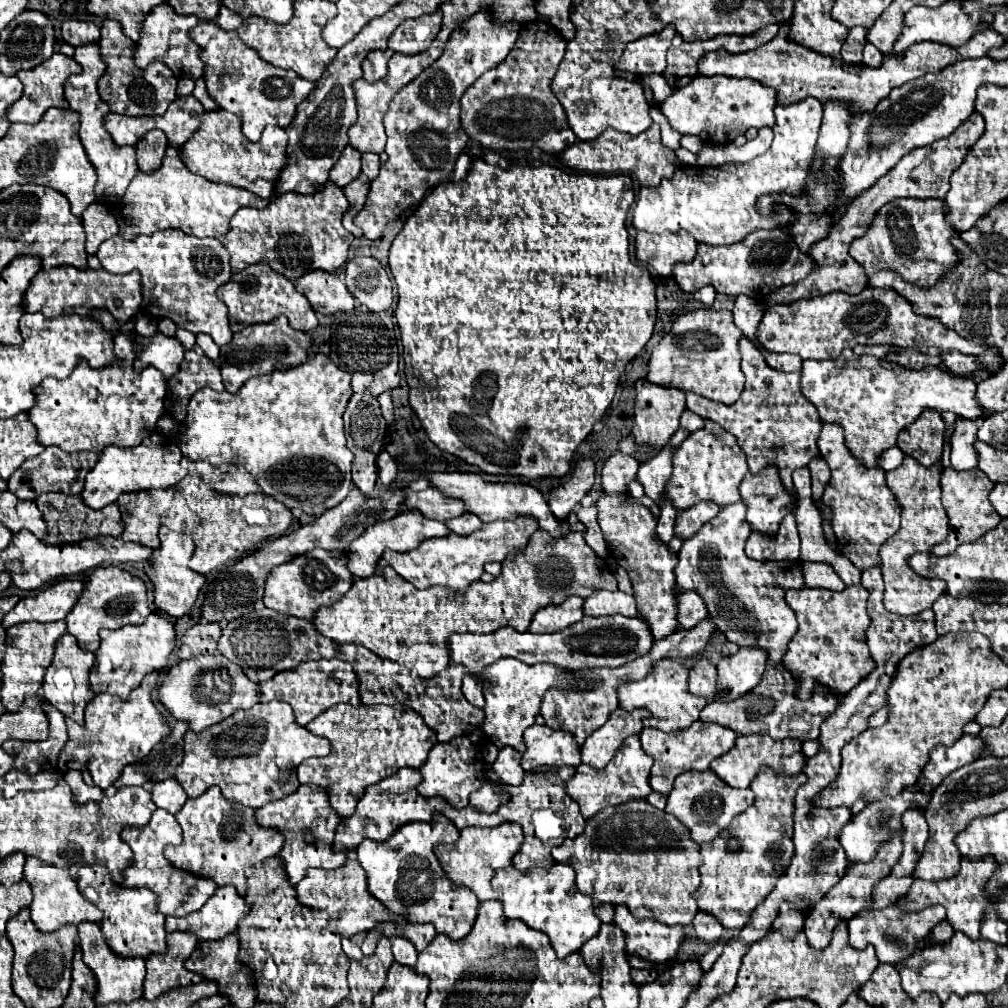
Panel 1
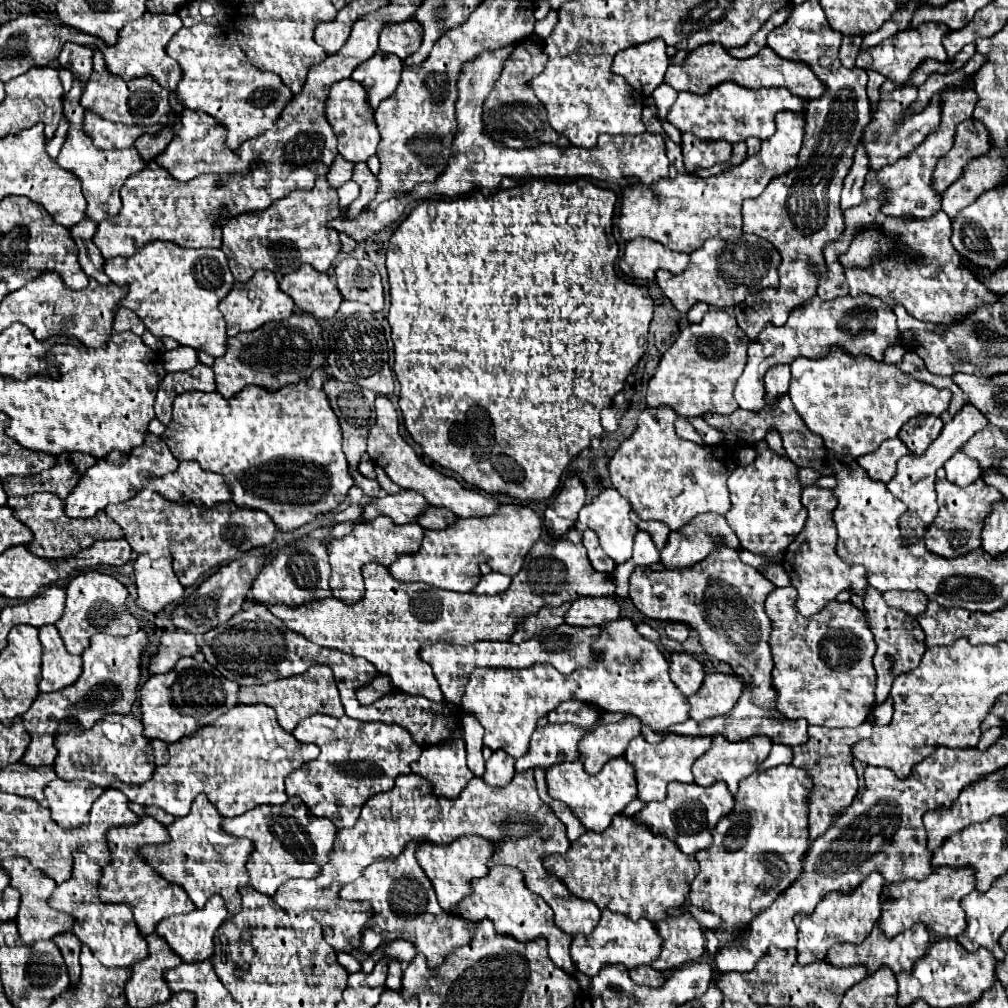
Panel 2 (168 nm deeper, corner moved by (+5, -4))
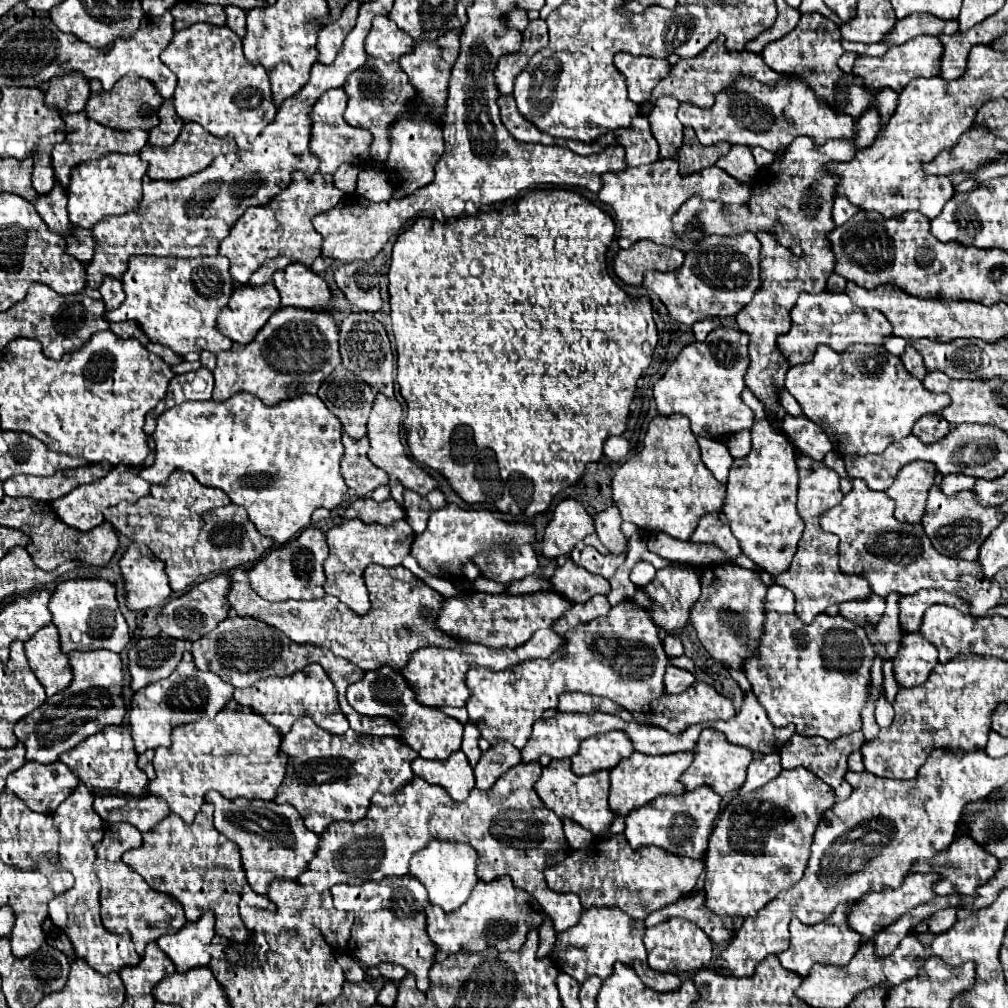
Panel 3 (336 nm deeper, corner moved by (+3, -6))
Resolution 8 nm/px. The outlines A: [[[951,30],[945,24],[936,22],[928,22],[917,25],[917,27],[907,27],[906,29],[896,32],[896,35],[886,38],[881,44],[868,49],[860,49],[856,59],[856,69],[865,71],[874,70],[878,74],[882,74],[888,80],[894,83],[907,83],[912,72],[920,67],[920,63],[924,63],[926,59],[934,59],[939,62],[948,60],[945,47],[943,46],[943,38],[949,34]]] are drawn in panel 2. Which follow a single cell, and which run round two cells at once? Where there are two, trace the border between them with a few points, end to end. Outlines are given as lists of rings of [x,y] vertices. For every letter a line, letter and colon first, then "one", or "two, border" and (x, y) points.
A: one

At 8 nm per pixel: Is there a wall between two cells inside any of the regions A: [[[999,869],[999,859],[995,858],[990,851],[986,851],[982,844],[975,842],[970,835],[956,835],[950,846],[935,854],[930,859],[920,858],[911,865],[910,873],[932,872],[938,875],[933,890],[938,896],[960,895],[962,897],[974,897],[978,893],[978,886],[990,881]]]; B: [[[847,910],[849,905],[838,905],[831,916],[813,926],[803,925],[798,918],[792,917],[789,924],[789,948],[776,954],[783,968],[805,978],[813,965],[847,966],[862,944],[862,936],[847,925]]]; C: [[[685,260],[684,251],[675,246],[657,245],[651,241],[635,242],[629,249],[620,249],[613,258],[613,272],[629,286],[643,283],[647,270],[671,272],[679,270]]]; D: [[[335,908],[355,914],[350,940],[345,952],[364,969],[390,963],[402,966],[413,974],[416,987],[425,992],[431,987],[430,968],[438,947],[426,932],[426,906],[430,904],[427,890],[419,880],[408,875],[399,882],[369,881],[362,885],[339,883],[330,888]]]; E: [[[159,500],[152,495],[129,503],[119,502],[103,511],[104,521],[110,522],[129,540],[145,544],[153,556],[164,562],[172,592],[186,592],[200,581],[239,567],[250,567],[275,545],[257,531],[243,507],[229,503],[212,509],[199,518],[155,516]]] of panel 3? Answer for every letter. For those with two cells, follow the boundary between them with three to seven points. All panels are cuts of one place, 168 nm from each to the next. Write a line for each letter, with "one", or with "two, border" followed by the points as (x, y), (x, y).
A: one
B: one
C: one
D: one
E: one

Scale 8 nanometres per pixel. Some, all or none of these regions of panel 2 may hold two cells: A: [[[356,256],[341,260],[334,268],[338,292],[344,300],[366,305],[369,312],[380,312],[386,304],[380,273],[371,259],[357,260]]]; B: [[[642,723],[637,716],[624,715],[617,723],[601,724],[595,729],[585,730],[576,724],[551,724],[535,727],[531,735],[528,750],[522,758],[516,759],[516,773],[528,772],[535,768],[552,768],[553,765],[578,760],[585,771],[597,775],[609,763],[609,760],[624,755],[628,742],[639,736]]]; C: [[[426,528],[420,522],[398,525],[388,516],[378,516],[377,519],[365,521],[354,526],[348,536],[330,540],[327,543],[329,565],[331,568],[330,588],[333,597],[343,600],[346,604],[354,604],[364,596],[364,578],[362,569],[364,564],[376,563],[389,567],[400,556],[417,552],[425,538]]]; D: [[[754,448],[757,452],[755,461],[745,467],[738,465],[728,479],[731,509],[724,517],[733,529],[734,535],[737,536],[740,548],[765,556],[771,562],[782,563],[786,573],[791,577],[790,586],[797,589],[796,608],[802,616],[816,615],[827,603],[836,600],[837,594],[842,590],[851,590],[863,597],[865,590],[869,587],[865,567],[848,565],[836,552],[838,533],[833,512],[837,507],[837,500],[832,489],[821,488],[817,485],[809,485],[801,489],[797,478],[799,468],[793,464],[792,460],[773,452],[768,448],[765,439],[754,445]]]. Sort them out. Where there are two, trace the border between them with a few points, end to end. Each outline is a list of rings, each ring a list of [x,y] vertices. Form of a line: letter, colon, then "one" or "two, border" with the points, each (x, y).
A: one
B: two, border (589, 730), (578, 742), (579, 758)
C: one
D: two, border (802, 489), (800, 502), (807, 512), (806, 519), (794, 540), (783, 553), (782, 562)

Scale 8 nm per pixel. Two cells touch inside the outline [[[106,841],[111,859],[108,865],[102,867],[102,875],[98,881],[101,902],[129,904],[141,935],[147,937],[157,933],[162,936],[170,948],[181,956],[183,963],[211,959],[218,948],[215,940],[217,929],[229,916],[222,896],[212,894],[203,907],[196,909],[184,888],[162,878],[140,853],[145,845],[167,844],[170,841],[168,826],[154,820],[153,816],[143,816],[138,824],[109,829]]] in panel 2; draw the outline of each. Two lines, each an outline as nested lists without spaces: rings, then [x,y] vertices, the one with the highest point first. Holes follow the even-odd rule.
[[[143,816],[140,817],[138,824],[109,829],[106,841],[111,859],[108,865],[102,867],[102,875],[98,881],[98,896],[102,903],[129,904],[141,935],[147,937],[156,933],[157,925],[168,916],[189,914],[196,910],[184,888],[162,878],[140,853],[145,845],[167,844],[167,841],[170,841],[168,826],[154,820],[153,816]]]
[[[216,893],[212,894],[203,907],[189,912],[189,914],[173,915],[164,918],[157,925],[156,933],[162,936],[162,939],[169,944],[170,948],[178,956],[181,956],[183,963],[203,961],[214,956],[213,953],[218,948],[218,942],[215,940],[217,929],[224,924],[228,916],[228,908],[226,908],[224,899]]]

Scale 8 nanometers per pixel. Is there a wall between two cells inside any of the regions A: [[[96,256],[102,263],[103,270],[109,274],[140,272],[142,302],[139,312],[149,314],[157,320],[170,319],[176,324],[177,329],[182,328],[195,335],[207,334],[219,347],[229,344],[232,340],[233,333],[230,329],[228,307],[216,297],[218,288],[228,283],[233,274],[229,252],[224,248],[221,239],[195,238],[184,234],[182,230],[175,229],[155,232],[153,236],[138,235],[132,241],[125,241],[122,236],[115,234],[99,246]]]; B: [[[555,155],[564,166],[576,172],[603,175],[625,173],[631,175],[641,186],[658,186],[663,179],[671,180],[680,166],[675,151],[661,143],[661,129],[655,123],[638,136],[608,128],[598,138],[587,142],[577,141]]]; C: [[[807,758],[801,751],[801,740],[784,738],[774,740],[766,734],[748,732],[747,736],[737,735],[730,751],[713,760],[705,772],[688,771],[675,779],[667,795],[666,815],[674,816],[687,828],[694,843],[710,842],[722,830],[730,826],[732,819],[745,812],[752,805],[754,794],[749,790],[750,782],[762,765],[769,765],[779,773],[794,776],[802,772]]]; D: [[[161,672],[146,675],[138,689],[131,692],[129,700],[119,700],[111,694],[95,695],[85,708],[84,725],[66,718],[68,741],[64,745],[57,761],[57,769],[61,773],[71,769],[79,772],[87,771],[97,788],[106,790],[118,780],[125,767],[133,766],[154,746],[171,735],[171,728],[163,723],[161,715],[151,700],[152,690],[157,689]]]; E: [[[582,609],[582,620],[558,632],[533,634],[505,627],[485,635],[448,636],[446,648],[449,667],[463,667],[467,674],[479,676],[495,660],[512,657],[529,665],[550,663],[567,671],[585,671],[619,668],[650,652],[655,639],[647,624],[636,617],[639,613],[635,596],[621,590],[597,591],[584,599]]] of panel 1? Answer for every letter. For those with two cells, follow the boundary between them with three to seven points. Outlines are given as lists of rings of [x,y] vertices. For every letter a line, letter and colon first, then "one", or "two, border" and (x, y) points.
A: one
B: one
C: two, border (709, 768), (719, 779), (732, 787), (748, 788)
D: one
E: two, border (584, 616), (617, 613), (635, 617)

